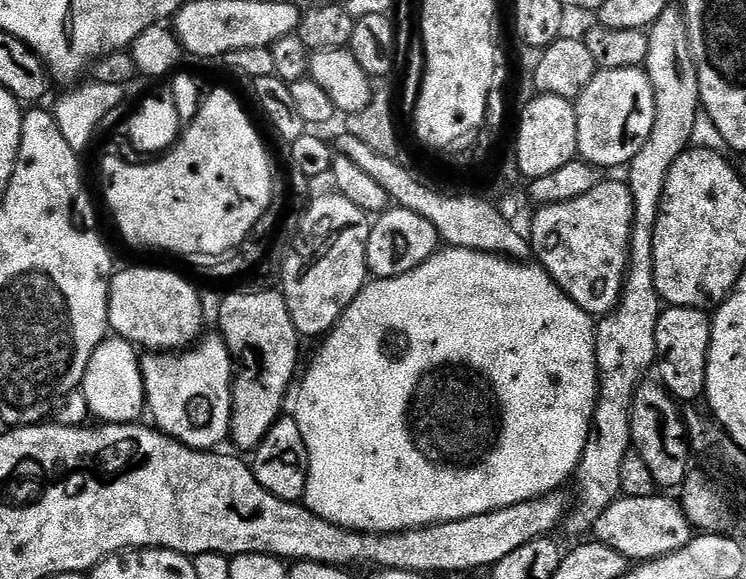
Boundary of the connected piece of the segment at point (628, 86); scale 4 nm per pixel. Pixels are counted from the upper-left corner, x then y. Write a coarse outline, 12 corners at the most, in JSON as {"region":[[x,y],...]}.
{"region":[[641,67],[601,71],[575,105],[577,150],[631,165],[655,128]]}

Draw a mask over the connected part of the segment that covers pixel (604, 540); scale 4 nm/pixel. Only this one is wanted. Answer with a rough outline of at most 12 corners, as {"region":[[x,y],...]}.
{"region":[[620,498],[594,527],[595,539],[630,562],[677,547],[660,500]]}

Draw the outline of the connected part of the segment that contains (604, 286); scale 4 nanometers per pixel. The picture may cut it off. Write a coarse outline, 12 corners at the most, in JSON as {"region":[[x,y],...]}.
{"region":[[597,183],[530,224],[537,263],[595,320],[623,301],[635,204]]}

